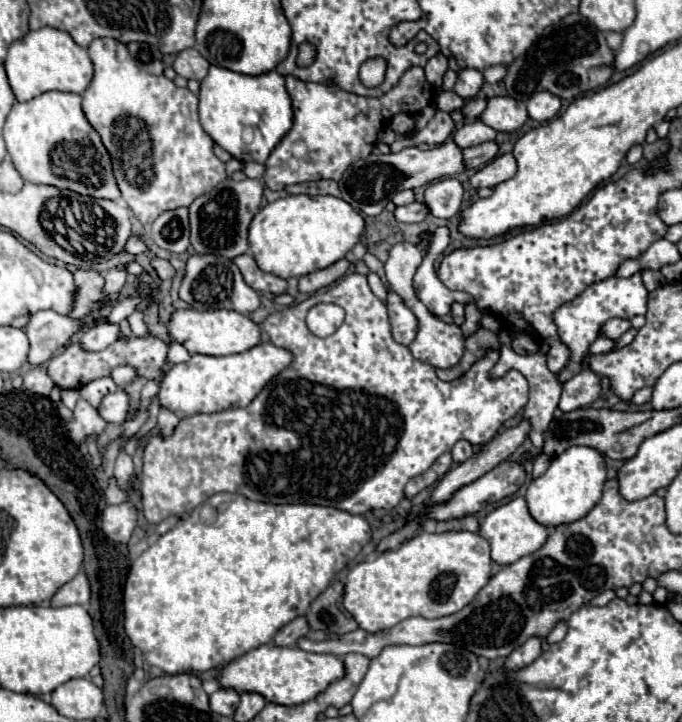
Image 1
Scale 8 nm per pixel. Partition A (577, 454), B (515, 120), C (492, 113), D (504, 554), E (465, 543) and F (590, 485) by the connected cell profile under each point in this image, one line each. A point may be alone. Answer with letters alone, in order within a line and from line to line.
A F
B C
D
E

